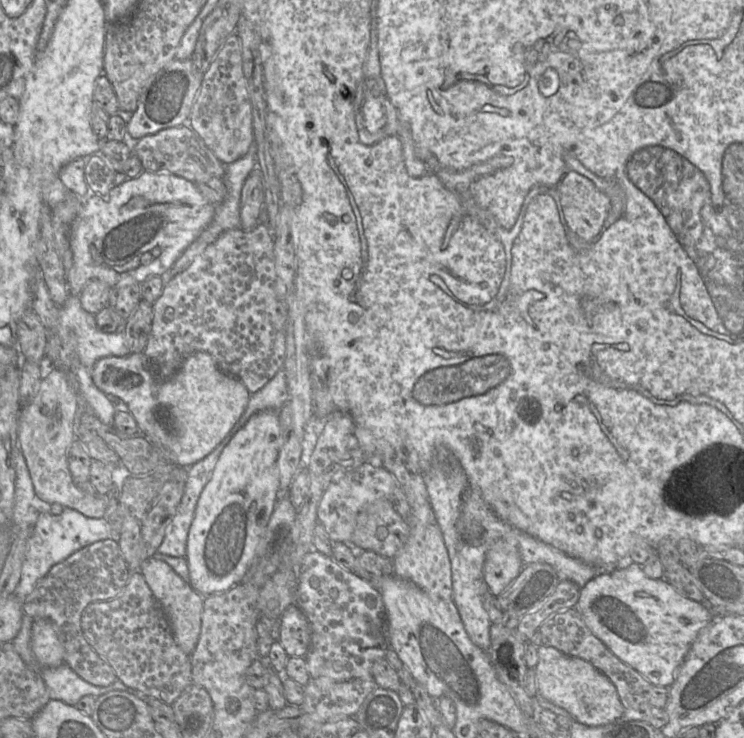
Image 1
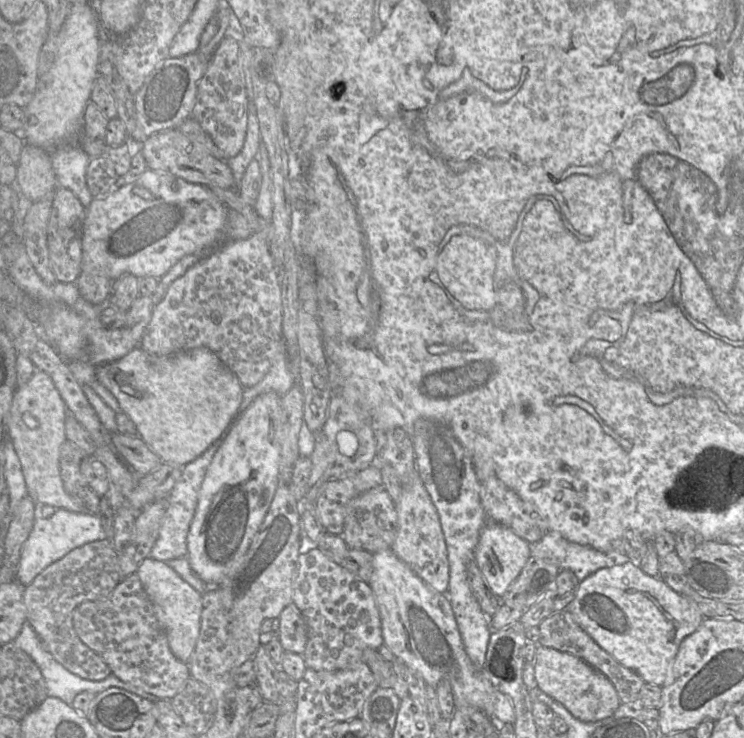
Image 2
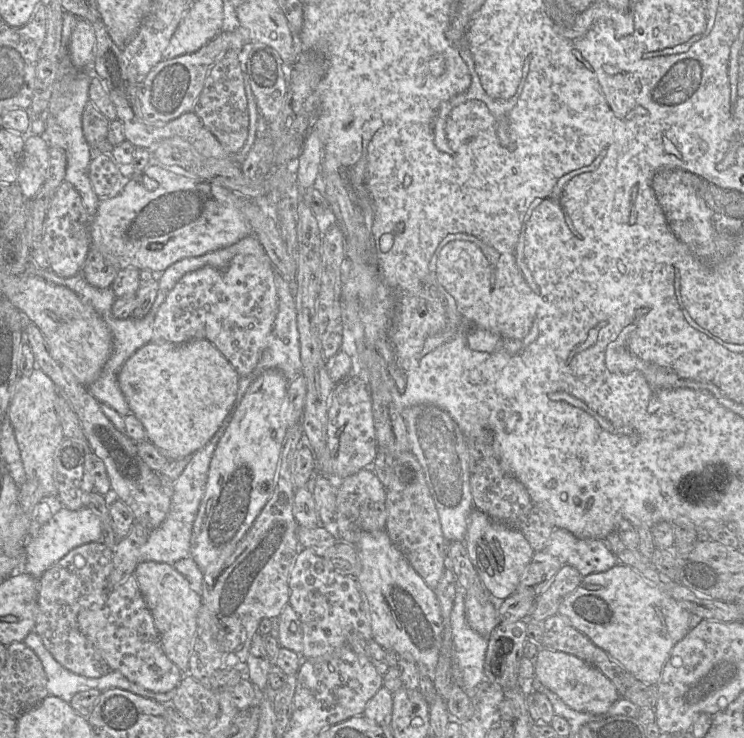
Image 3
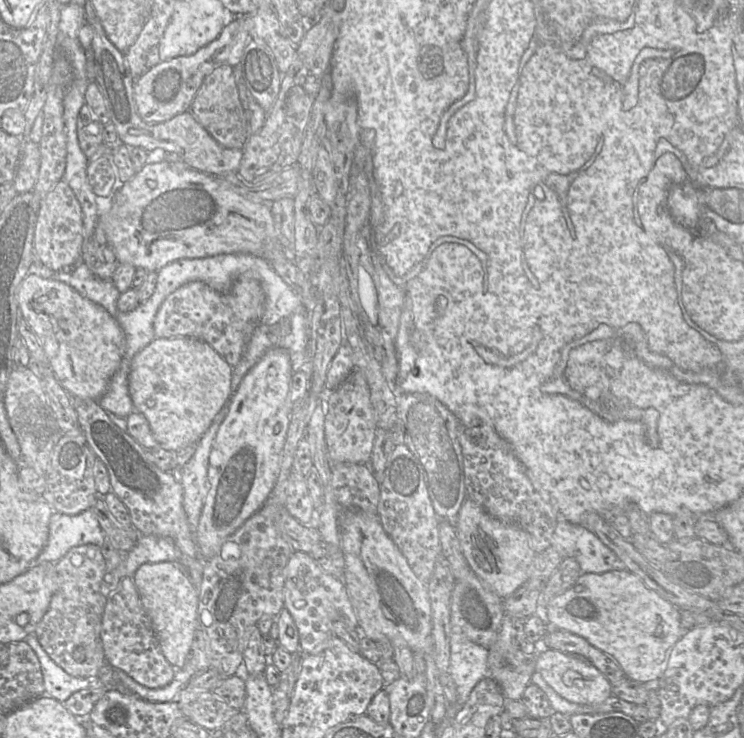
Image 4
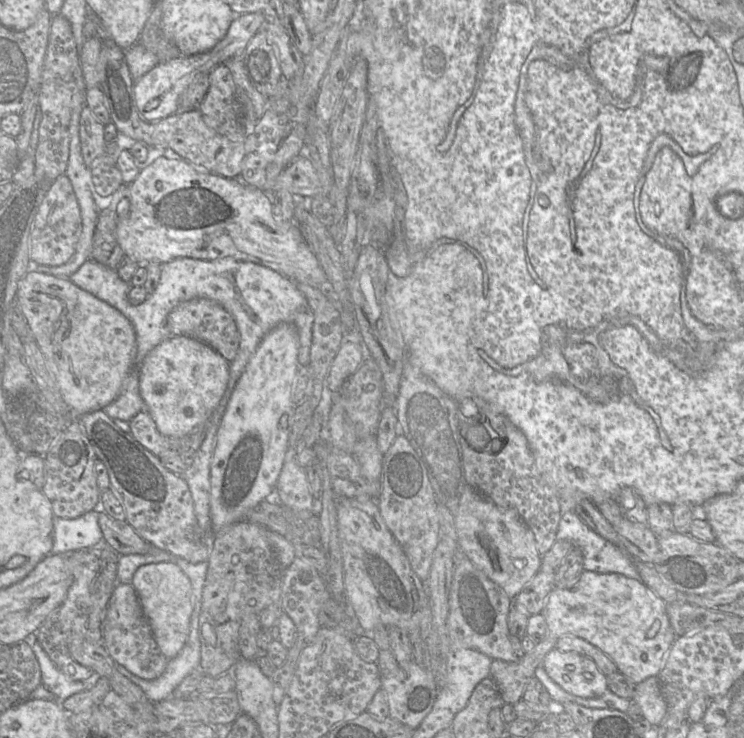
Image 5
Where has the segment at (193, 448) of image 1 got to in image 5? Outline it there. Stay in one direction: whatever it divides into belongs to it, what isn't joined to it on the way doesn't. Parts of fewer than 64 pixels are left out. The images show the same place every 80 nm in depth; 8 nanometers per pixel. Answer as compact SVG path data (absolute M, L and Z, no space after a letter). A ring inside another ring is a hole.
M168 336L153 348L139 370L139 391L158 431L181 439L206 423L227 389L229 367L220 353L194 337Z

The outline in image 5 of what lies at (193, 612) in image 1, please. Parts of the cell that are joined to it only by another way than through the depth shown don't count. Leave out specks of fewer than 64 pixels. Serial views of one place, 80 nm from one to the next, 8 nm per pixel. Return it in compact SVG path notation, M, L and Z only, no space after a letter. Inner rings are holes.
M168 561L141 566L134 575L132 585L161 652L168 659L176 657L187 643L190 630L193 612L190 579L175 561Z

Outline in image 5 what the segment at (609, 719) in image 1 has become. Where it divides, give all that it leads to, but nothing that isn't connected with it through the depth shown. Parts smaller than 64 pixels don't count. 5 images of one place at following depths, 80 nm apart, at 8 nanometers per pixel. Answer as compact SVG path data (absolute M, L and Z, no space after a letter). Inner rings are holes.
M554 648L544 657L542 666L548 676L569 694L595 698L608 690L607 676L600 671L594 660L577 652L563 652Z

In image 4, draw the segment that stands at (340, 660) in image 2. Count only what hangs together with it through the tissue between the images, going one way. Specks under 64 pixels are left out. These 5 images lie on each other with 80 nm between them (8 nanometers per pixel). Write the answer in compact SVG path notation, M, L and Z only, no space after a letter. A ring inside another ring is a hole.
M294 552L287 566L284 608L296 623L300 651L304 655L311 654L316 647L334 636L332 624L337 618L347 617L354 627L359 627L344 581L323 572L316 561L303 552Z

